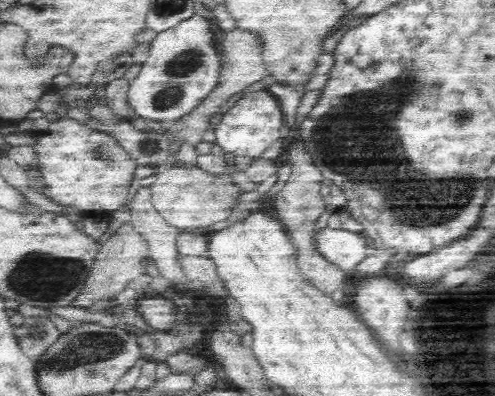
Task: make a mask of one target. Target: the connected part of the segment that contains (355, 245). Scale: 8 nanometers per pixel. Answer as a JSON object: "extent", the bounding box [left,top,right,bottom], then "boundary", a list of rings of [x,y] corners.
{"extent":[314,228,370,276],"boundary":[[[322,228],[314,234],[315,251],[347,276],[370,253],[366,240],[357,232]]]}

